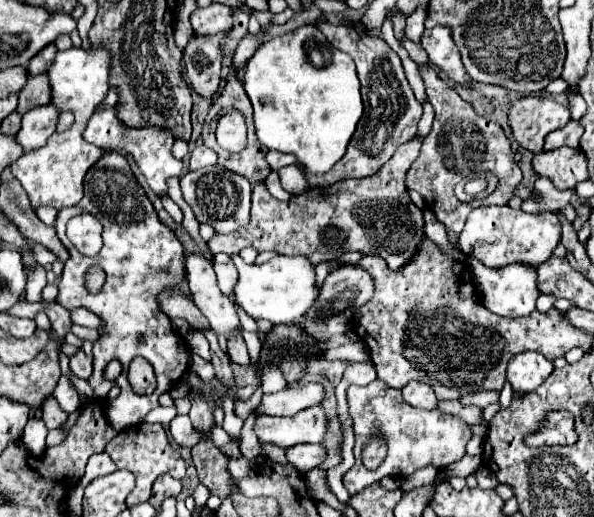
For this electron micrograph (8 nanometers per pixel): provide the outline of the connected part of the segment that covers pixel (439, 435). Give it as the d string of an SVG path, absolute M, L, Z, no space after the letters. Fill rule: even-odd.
M375 379L373 383L365 387L349 387L347 389L347 403L349 403L349 415L353 419L355 429L355 467L343 475L345 487L349 487L349 493L359 493L363 487L381 481L385 475L401 477L411 475L417 469L423 469L427 465L433 465L437 469L443 469L449 463L459 461L465 455L465 447L471 439L469 427L453 419L439 409L435 411L423 411L407 405L401 397L399 389L391 389L387 383ZM379 435L387 443L387 457L381 463L377 471L369 471L361 461L361 451L369 437Z

